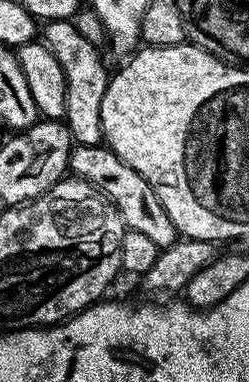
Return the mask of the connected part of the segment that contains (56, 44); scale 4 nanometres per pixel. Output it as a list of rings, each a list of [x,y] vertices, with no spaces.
[[[71,20],[43,22],[42,41],[54,55],[54,59],[58,59],[58,64],[66,75],[66,111],[62,120],[72,133],[73,142],[76,145],[101,144],[104,141],[102,95],[106,95],[110,76],[109,70],[104,70],[101,50],[90,43],[90,39],[82,39]]]

